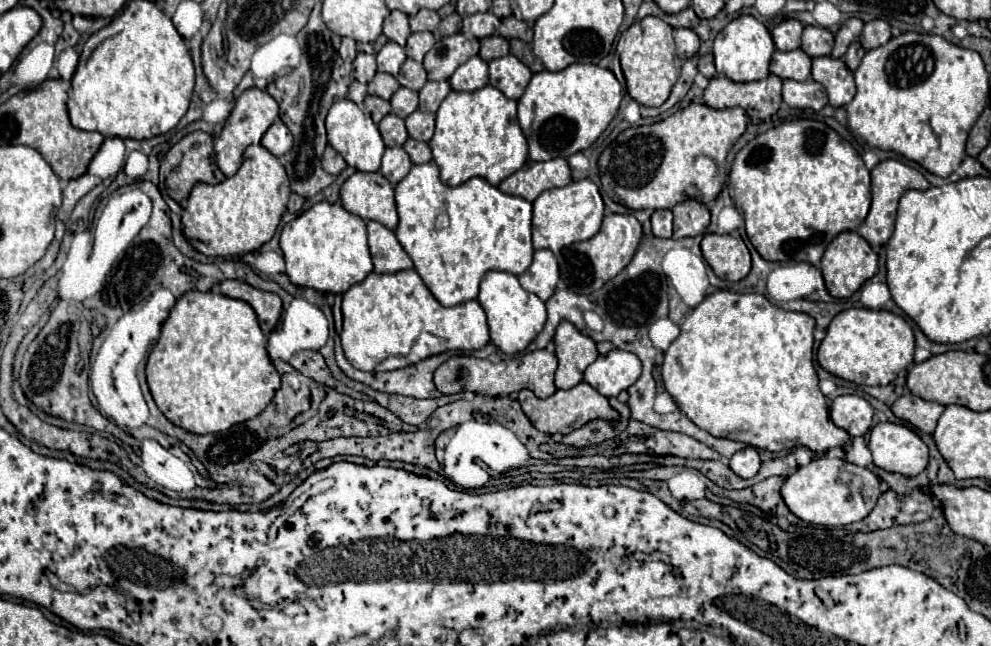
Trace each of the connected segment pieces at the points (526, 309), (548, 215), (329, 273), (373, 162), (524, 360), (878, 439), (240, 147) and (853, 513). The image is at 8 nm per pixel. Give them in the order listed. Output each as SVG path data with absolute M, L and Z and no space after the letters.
M487 272L481 280L477 300L479 300L479 304L483 306L483 310L487 314L489 330L491 330L491 342L499 350L503 350L505 354L523 352L545 326L545 320L547 320L545 304L535 294L523 290L515 274Z
M589 180L571 182L563 188L551 188L533 202L533 246L559 252L563 246L583 242L599 232L603 220L603 199L599 188Z
M323 200L299 214L293 222L283 226L279 244L287 264L287 276L295 286L343 294L373 272L365 222L347 212L339 202L331 204Z
M337 100L333 104L333 108L329 110L325 124L327 124L328 144L343 156L343 160L349 166L353 166L361 172L377 172L379 170L381 156L385 152L385 142L379 134L377 124L373 122L369 114L363 114L361 108L357 104L353 104L351 100Z
M535 350L501 362L491 362L471 356L453 356L437 368L435 386L441 394L459 394L469 390L483 396L509 396L513 392L527 388L533 390L535 396L539 398L549 398L557 390L553 382L555 370L557 370L557 358L549 350Z
M879 422L869 434L873 464L905 476L915 476L927 466L929 450L925 442L905 424Z
M249 88L245 90L237 100L235 100L235 106L219 134L219 138L216 138L213 147L212 161L213 163L225 174L225 176L233 176L241 162L243 162L243 152L249 144L259 144L261 136L267 132L267 128L277 120L279 116L279 104L275 102L275 98L265 92L265 90L259 90L259 88Z
M813 458L807 466L799 466L781 488L787 508L805 522L821 526L843 526L863 520L881 496L881 480L869 470L843 458Z

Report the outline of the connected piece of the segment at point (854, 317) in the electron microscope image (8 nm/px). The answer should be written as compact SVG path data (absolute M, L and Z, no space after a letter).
M851 308L839 312L817 350L817 362L833 376L855 384L885 386L897 378L901 370L913 364L915 336L911 326L889 310Z

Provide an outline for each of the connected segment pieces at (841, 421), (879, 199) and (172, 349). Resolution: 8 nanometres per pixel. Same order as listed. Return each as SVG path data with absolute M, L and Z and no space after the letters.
M857 394L837 396L831 404L831 420L839 428L845 428L853 438L869 432L871 418L873 418L871 404Z
M883 160L883 162L879 162L871 170L871 208L869 208L867 218L863 220L863 224L857 230L865 240L869 240L871 246L883 246L883 244L887 244L887 240L891 238L893 228L895 228L899 198L907 190L911 190L911 188L915 188L915 190L927 190L929 182L925 180L925 176L919 170L907 166L907 164L899 162L899 160Z
M191 290L175 302L161 328L159 340L149 352L145 370L149 390L163 416L193 434L225 432L233 424L257 416L265 410L279 388L279 374L267 354L267 336L259 328L257 314L243 300L219 292Z

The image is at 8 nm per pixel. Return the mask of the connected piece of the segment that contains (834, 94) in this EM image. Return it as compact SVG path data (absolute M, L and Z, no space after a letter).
M817 56L813 58L811 76L813 80L825 86L831 106L835 108L845 106L853 100L855 96L853 72L845 66L843 60L835 60L831 56Z

